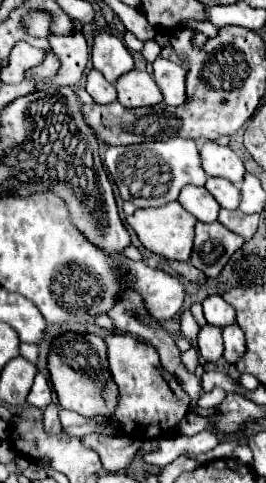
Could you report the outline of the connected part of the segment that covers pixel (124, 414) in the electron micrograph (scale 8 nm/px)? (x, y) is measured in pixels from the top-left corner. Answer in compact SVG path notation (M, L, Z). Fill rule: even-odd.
M108 333L104 337L108 345L108 365L110 365L110 375L118 385L120 397L116 411L112 415L98 415L98 417L82 417L74 411L60 411L60 421L64 427L78 427L84 423L98 423L106 425L108 429L114 429L114 433L124 433L128 437L138 437L146 439L146 431L152 425L166 425L168 429L176 429L178 423L186 417L188 411L188 395L180 391L176 379L168 375L168 383L164 379L164 373L160 369L160 359L158 353L152 345L146 345L128 333Z

